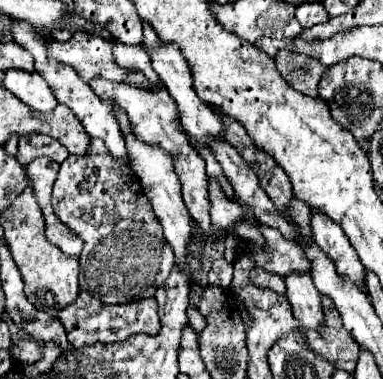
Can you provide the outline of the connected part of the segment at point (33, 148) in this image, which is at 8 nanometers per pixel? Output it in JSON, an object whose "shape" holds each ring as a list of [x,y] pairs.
{"shape":[[[28,133],[26,137],[20,137],[16,159],[20,165],[28,165],[36,157],[50,157],[56,163],[62,163],[68,157],[68,149],[62,147],[52,137],[46,137],[42,133]]]}

